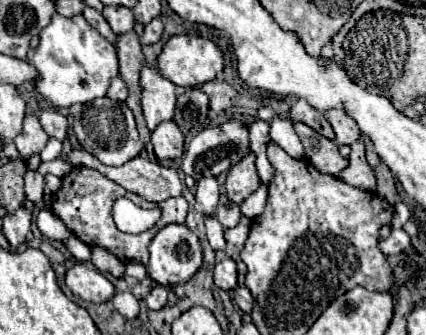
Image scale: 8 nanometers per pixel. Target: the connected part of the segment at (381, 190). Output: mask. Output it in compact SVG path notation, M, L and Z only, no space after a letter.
M366 143L366 159L368 159L368 165L374 169L376 173L376 179L378 179L378 187L376 187L376 195L386 199L390 205L394 205L398 201L398 191L396 191L396 181L394 181L394 175L392 171L388 171L388 167L380 161L380 157L376 155L372 143Z

